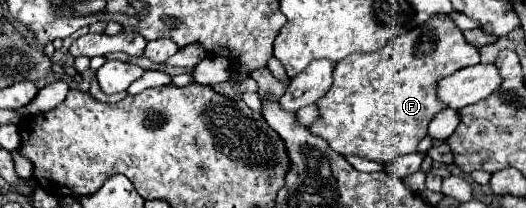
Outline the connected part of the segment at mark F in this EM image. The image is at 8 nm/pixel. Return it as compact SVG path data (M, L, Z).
M434 18L434 20L422 24L420 28L414 28L414 30L410 30L410 32L406 32L406 34L400 34L400 36L394 36L394 38L392 38L382 50L378 50L378 52L372 52L372 54L352 54L352 56L344 58L342 62L338 62L336 68L334 68L334 84L332 84L332 88L324 94L324 98L320 98L320 100L316 102L320 116L318 116L318 120L316 120L312 126L308 126L308 130L310 130L314 136L324 138L324 140L330 144L330 148L332 148L334 152L342 154L342 156L360 156L360 158L366 158L366 160L372 160L372 162L378 162L378 164L390 164L390 162L394 162L394 160L396 160L398 156L402 156L402 154L414 154L416 148L418 148L418 142L420 142L420 140L426 136L426 132L428 132L430 120L432 120L438 112L444 110L444 104L436 98L436 90L434 90L434 88L436 88L436 80L440 80L442 76L448 76L448 74L452 74L452 72L456 72L456 70L460 70L460 68L464 68L464 66L478 64L478 62L480 62L478 48L470 46L470 44L464 40L462 30L460 30L456 24L454 24L452 20L448 20L448 18Z

